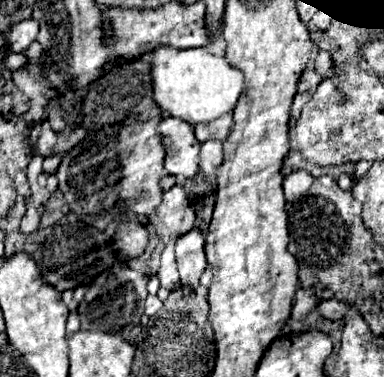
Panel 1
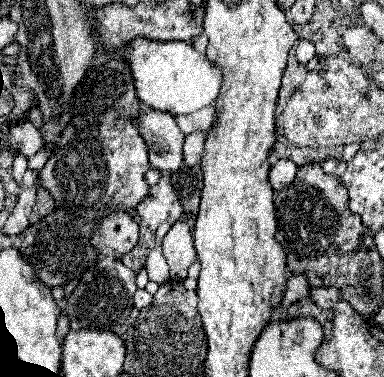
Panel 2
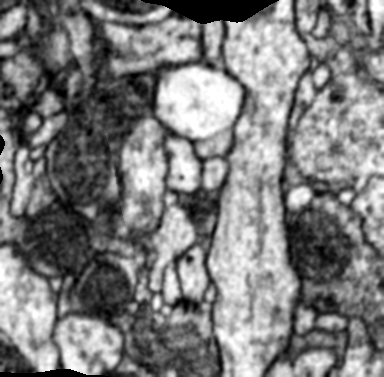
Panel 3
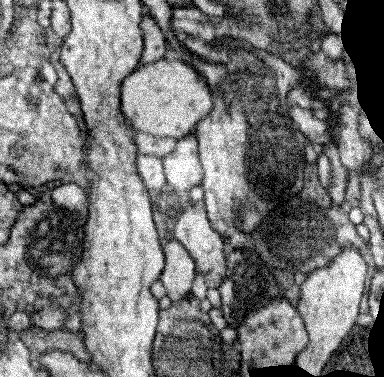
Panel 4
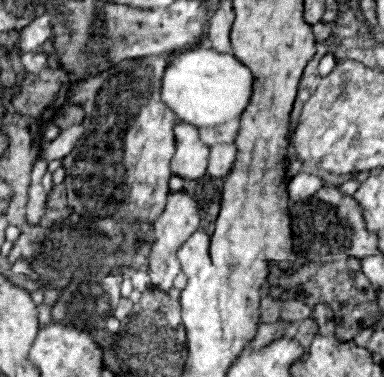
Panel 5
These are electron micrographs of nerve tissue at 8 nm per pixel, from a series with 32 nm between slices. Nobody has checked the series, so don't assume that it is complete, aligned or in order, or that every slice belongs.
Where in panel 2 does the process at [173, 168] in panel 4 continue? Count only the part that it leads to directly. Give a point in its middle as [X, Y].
[164, 143]

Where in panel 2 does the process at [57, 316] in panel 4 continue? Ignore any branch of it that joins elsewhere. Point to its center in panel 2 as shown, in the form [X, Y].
[325, 298]

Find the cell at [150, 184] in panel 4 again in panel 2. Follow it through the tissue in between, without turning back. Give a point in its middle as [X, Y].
[192, 151]

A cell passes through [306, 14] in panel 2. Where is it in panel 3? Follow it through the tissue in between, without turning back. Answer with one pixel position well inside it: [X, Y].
[322, 28]

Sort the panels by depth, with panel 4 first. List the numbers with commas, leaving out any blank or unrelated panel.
4, 5, 3, 1, 2

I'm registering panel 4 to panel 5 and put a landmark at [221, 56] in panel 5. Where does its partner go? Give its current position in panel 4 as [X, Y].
[152, 66]

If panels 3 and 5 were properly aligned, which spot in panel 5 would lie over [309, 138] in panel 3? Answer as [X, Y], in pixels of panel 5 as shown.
[315, 125]

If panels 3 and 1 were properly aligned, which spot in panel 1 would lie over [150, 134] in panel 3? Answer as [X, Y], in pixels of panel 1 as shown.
[150, 118]

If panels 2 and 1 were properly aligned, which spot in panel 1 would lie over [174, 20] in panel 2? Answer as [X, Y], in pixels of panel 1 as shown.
[194, 27]

